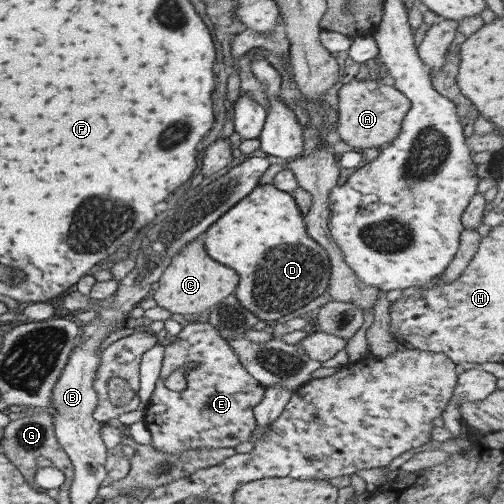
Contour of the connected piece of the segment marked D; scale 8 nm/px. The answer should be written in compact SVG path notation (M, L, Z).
M258 184L245 198L239 200L239 204L227 209L225 218L219 216L219 220L215 220L215 224L203 232L201 242L207 256L215 263L237 272L239 284L234 292L237 302L259 321L266 323L267 320L277 320L305 306L325 290L323 286L329 286L331 266L327 254L307 236L302 217L290 193L280 191L271 184Z

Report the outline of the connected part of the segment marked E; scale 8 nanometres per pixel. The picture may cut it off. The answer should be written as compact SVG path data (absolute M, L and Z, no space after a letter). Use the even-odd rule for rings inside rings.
M190 322L175 335L175 340L169 342L163 349L160 374L154 383L154 389L147 404L142 405L144 411L142 422L150 432L151 446L162 453L177 454L187 449L203 448L234 448L237 444L251 440L251 434L256 429L252 408L262 399L264 386L249 376L238 361L232 348L226 343L218 330L211 324ZM184 362L197 362L193 369L184 372L187 382L181 392L171 392L163 385L163 381Z

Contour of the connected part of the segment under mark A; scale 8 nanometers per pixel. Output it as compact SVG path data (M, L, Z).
M344 77L338 85L336 109L338 119L334 133L336 139L360 151L364 148L378 148L389 144L399 134L410 102L404 94L395 90L390 82L379 79L356 81Z

